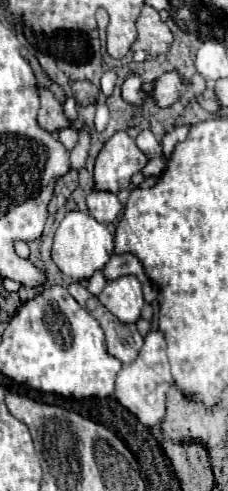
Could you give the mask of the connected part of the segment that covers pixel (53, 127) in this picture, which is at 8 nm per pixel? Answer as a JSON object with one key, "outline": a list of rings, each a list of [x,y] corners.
{"outline":[[[39,88],[39,98],[41,98],[41,108],[39,108],[39,116],[37,116],[39,126],[47,132],[57,132],[61,128],[67,128],[69,122],[63,114],[63,106],[55,100],[53,92]]]}

